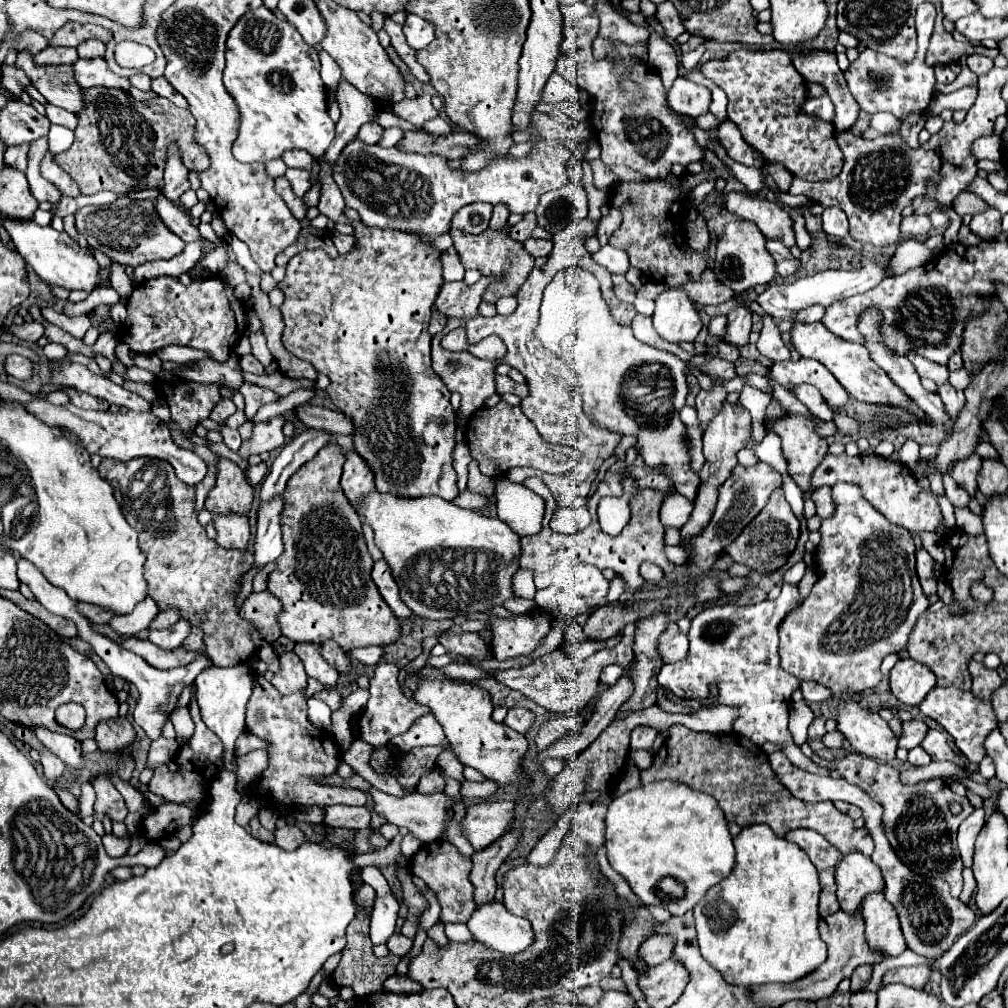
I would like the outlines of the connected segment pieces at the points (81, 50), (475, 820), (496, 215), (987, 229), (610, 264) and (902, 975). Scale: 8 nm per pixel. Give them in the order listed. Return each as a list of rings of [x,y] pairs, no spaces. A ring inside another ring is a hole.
[[[88,38],[84,42],[80,42],[76,46],[78,50],[78,56],[80,58],[104,58],[104,52],[106,52],[106,44],[102,40],[96,40],[96,38]]]
[[[508,800],[500,802],[478,802],[466,808],[466,816],[462,818],[462,832],[468,842],[482,850],[506,832],[506,826],[512,820],[514,804]]]
[[[500,204],[498,208],[494,208],[492,220],[490,220],[490,230],[502,232],[502,230],[508,226],[508,214],[510,214],[510,212],[506,212],[506,210],[502,208],[502,204]]]
[[[988,206],[986,210],[982,210],[976,216],[972,216],[970,230],[976,236],[980,236],[982,240],[990,240],[1000,232],[1000,220],[1002,220],[1000,210],[994,208],[994,206]]]
[[[602,246],[596,254],[592,254],[592,258],[596,260],[596,264],[608,268],[612,274],[626,274],[630,268],[628,262],[628,254],[620,248],[612,248],[612,246]]]
[[[910,966],[910,968],[896,968],[896,970],[888,970],[882,976],[882,984],[892,984],[892,982],[900,982],[912,988],[924,988],[924,984],[930,978],[930,966]]]

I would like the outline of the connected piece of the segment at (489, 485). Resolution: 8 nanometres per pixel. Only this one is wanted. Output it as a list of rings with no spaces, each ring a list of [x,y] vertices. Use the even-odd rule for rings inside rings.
[[[472,460],[470,462],[470,480],[468,480],[468,488],[470,490],[476,490],[476,492],[482,492],[484,496],[492,496],[494,490],[496,490],[496,484],[502,480],[502,478],[490,478],[486,474],[482,474],[478,470],[478,462]]]

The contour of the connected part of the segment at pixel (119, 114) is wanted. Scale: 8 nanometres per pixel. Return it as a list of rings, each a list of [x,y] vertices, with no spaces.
[[[94,86],[82,90],[82,94],[84,108],[76,114],[76,140],[66,152],[54,156],[54,162],[70,174],[82,194],[160,188],[170,144],[178,146],[182,160],[188,160],[188,170],[202,172],[210,168],[208,152],[194,140],[196,120],[188,110],[170,104],[166,98],[138,102],[128,92],[116,88]]]

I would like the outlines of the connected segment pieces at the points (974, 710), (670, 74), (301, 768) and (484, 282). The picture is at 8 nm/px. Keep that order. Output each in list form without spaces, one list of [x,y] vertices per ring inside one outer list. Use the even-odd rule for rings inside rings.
[[[936,686],[928,692],[928,696],[924,698],[924,702],[918,708],[926,718],[932,718],[934,722],[938,722],[954,738],[956,746],[970,762],[978,764],[984,758],[984,752],[986,752],[984,750],[984,736],[988,736],[988,732],[998,726],[992,704],[982,702],[982,700],[974,698],[970,692],[964,692],[958,688]]]
[[[629,13],[628,19],[635,25],[645,27],[650,32],[648,40],[648,66],[650,70],[654,68],[654,72],[658,72],[658,76],[662,78],[662,84],[668,92],[670,84],[678,78],[678,56],[676,50],[662,38],[658,36],[658,32],[649,24],[642,13]]]
[[[252,672],[252,696],[246,708],[246,730],[260,740],[264,740],[268,752],[268,768],[260,778],[258,790],[248,790],[250,796],[264,796],[276,804],[286,806],[332,806],[332,804],[346,804],[346,806],[364,806],[366,792],[346,786],[326,784],[324,778],[336,774],[340,764],[340,750],[332,742],[324,730],[316,728],[308,720],[306,708],[306,694],[304,690],[294,694],[280,694],[264,676]]]
[[[482,276],[472,286],[468,286],[464,280],[444,282],[438,292],[438,298],[436,298],[436,308],[448,318],[450,316],[470,318],[470,316],[478,314],[478,304],[482,302],[484,292],[496,280],[500,280],[500,278],[498,276]]]

